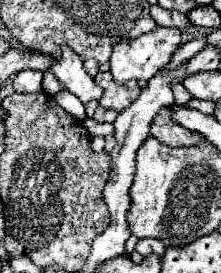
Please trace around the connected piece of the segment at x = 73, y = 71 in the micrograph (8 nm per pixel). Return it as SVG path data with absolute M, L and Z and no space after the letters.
M61 46L63 48L63 56L59 60L53 60L51 70L55 72L57 80L69 90L73 92L83 104L89 104L91 100L101 100L101 86L95 84L95 80L85 72L81 58L69 48L69 46Z

